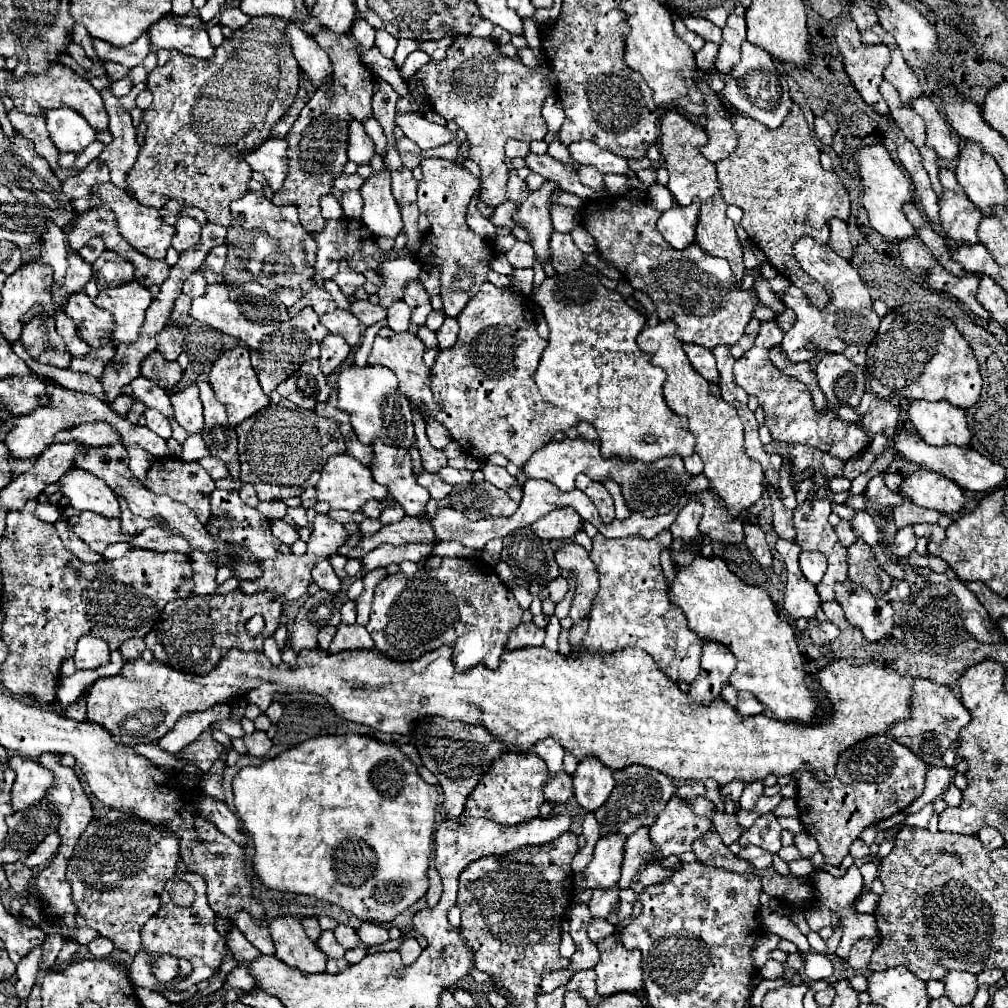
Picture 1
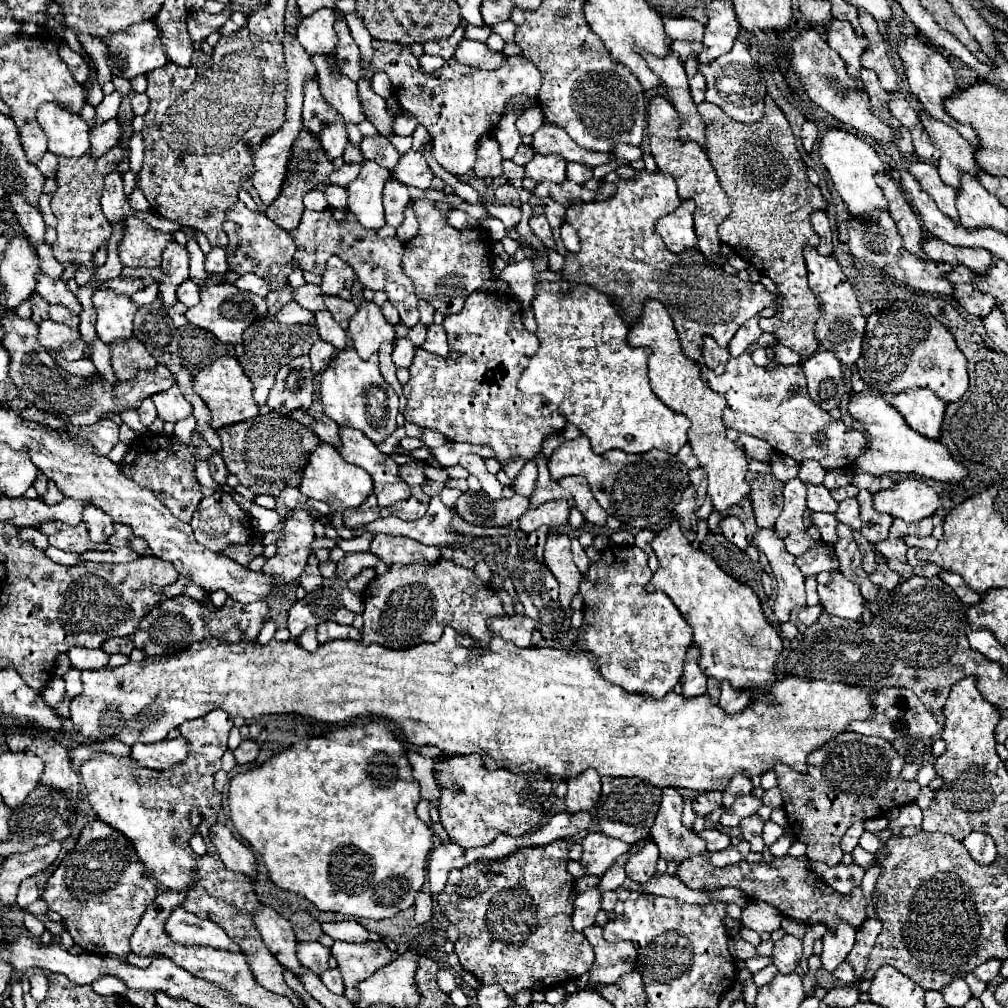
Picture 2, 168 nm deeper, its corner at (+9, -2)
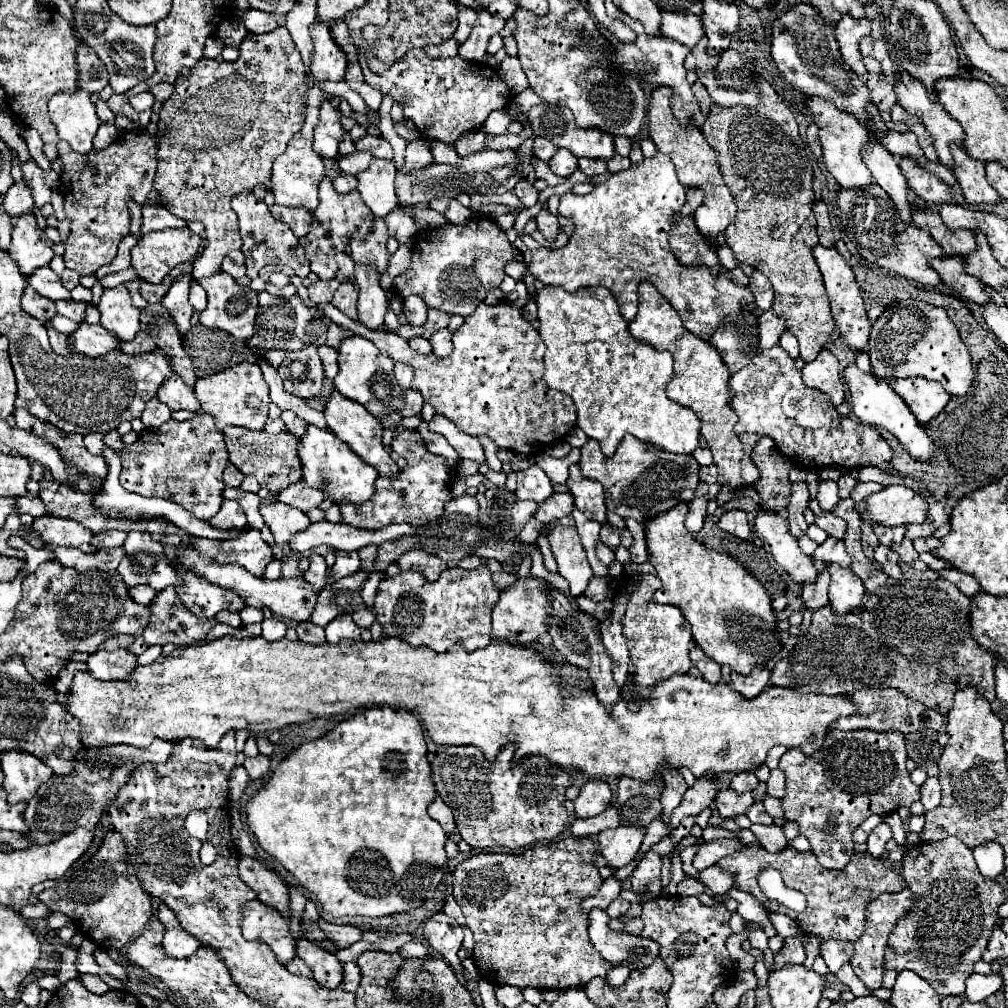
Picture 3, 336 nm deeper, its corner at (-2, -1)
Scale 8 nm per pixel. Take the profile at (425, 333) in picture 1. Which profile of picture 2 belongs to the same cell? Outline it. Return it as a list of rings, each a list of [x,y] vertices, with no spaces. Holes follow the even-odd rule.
[[[402,338],[402,340],[396,340],[396,346],[394,346],[394,352],[392,352],[392,360],[394,364],[400,368],[408,368],[412,364],[412,358],[414,358],[414,352],[416,352],[416,344],[410,342],[408,338]]]

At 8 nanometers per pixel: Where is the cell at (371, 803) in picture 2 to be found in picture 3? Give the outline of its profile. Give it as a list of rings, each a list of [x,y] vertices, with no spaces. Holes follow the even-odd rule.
[[[379,705],[373,709],[365,709],[345,721],[341,721],[335,729],[331,729],[325,737],[305,743],[299,747],[295,753],[291,753],[287,759],[283,759],[269,779],[269,783],[249,801],[247,807],[247,819],[249,827],[255,833],[257,843],[269,853],[275,861],[279,861],[291,875],[297,877],[297,881],[309,889],[319,903],[323,905],[325,913],[331,913],[333,917],[343,917],[343,915],[365,915],[365,917],[385,917],[401,911],[411,911],[429,901],[443,879],[443,867],[447,863],[447,853],[445,853],[445,841],[447,835],[443,827],[429,817],[427,807],[435,799],[435,787],[431,779],[431,765],[427,761],[427,745],[423,737],[423,727],[421,723],[403,707],[391,707],[391,705]]]

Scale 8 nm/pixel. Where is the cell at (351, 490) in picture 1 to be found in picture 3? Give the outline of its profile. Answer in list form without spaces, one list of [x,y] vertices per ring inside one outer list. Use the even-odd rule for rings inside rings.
[[[309,425],[307,433],[299,443],[299,459],[303,465],[305,483],[309,487],[321,489],[323,495],[335,503],[347,499],[355,505],[361,505],[375,493],[375,479],[379,477],[379,473],[375,473],[369,463],[365,463],[357,453],[353,453],[351,447],[343,445],[343,441],[339,441],[339,437],[335,437],[335,433],[331,433],[329,429]]]

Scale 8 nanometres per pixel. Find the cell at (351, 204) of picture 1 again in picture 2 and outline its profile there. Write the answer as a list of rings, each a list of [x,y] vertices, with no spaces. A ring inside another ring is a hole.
[[[328,184],[326,190],[324,190],[324,194],[326,194],[326,200],[328,200],[328,204],[332,208],[338,208],[338,210],[344,210],[346,208],[346,188]]]

